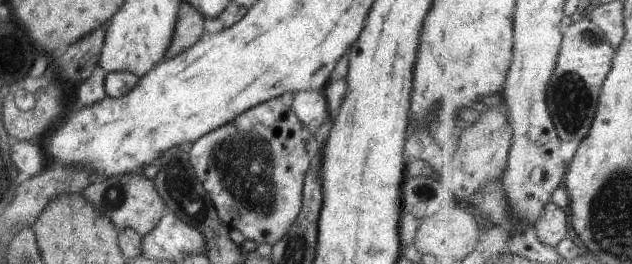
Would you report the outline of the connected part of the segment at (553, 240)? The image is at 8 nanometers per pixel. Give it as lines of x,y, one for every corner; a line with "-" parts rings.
549,203
536,223
537,239
541,245
554,248
569,237
569,218
565,208

